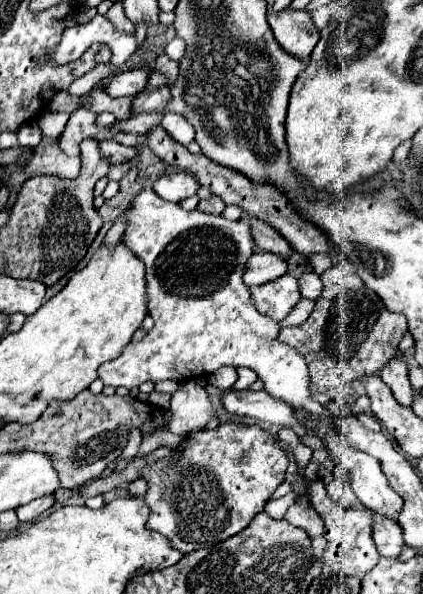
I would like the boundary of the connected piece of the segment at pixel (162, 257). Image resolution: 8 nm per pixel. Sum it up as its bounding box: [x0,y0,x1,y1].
[99,189,403,521]

